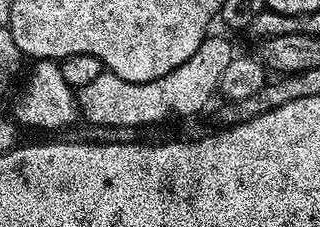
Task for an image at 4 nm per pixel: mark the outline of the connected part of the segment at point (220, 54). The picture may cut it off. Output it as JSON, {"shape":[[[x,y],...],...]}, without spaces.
{"shape":[[[208,35],[199,49],[178,69],[147,83],[123,81],[123,77],[106,70],[95,81],[83,85],[75,98],[86,124],[95,127],[149,127],[167,119],[189,117],[201,110],[220,88],[224,70],[233,60],[235,48],[223,37]]]}

